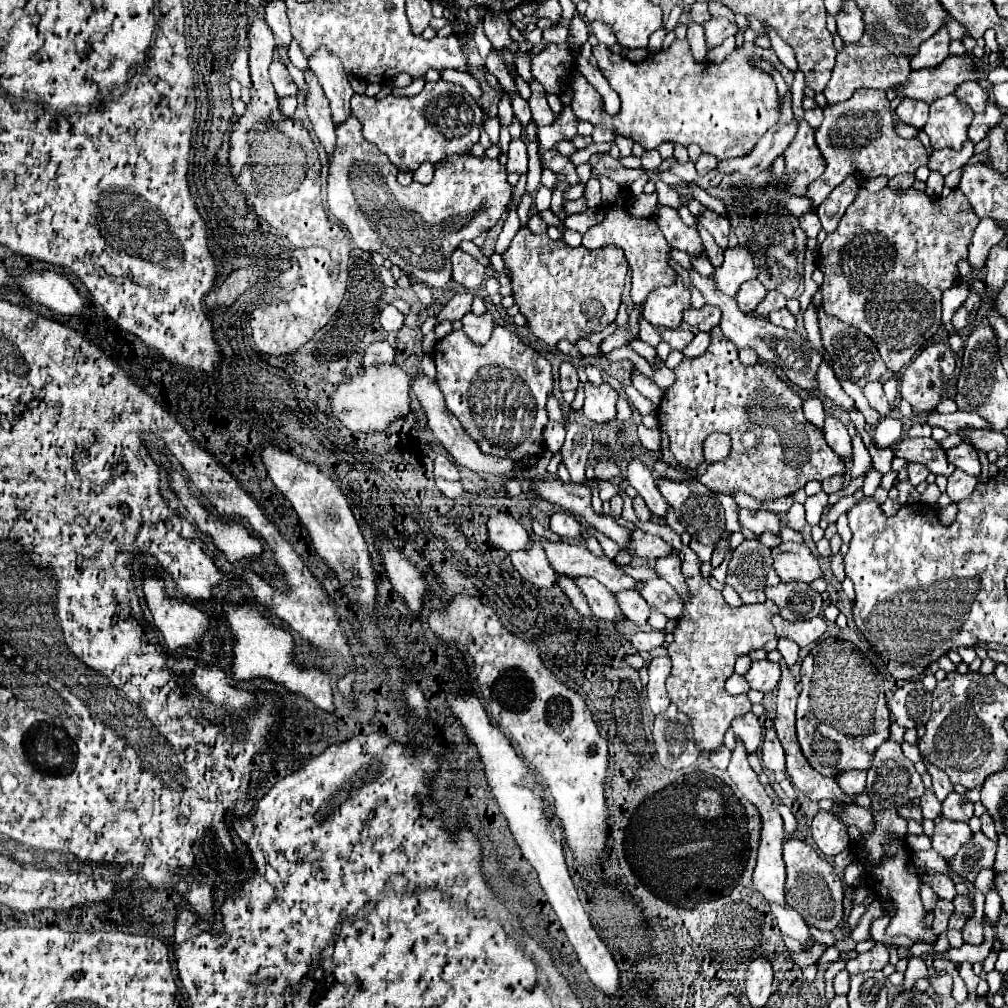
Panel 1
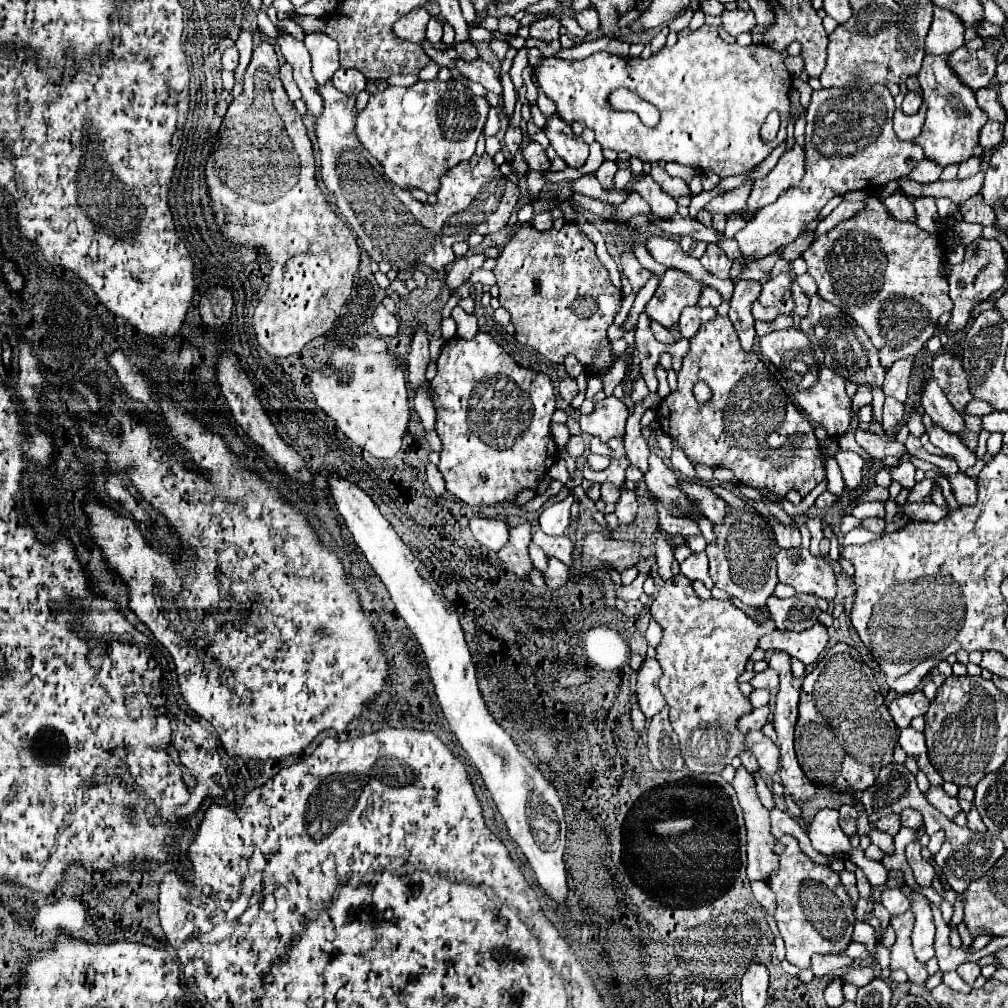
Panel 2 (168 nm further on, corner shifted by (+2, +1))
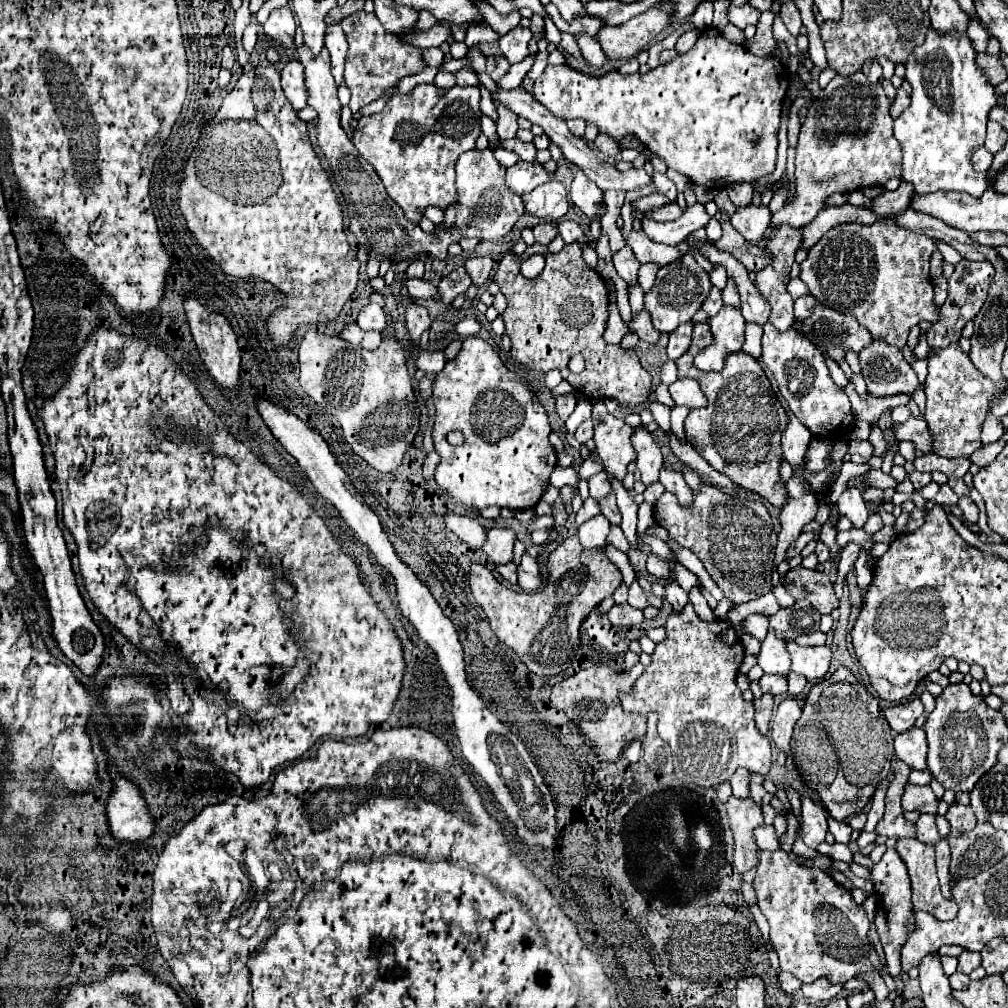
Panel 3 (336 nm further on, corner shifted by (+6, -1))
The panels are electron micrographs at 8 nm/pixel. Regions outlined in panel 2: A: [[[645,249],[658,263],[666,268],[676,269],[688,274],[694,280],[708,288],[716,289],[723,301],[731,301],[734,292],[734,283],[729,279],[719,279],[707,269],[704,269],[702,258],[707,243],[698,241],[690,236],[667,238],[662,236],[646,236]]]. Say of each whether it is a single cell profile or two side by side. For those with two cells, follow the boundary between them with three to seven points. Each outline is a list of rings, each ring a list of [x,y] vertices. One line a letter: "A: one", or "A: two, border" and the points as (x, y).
A: two, border (678, 239), (679, 246), (685, 252), (698, 259)

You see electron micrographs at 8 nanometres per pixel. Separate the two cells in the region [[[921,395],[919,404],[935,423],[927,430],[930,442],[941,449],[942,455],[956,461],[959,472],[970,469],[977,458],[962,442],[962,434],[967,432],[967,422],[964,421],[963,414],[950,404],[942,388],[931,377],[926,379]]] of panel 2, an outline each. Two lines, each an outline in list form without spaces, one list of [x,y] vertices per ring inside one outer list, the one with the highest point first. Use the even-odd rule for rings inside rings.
[[[928,377],[921,395],[919,404],[935,425],[944,429],[944,432],[952,433],[952,436],[962,436],[967,432],[967,422],[964,421],[963,414],[950,404],[936,380]]]
[[[933,425],[927,432],[930,442],[941,449],[942,455],[956,461],[959,472],[965,472],[974,466],[977,461],[976,455],[962,442],[961,436],[952,436],[952,433],[944,432],[944,429],[937,425]]]

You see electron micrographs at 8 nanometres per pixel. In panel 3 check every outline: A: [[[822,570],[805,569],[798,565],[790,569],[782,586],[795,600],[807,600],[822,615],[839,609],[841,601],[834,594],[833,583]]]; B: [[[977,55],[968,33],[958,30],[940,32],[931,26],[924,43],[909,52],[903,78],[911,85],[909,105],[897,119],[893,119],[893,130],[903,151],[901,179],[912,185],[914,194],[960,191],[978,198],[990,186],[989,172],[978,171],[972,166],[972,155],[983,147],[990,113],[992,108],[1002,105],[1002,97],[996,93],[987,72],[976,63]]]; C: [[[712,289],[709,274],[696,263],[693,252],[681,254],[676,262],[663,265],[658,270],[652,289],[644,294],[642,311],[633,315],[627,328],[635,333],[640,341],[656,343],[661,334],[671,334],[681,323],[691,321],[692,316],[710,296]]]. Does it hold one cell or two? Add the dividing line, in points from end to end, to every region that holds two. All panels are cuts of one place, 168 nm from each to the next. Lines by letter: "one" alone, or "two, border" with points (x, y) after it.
A: one
B: one
C: two, border (643, 307), (650, 316), (652, 325), (661, 333)

